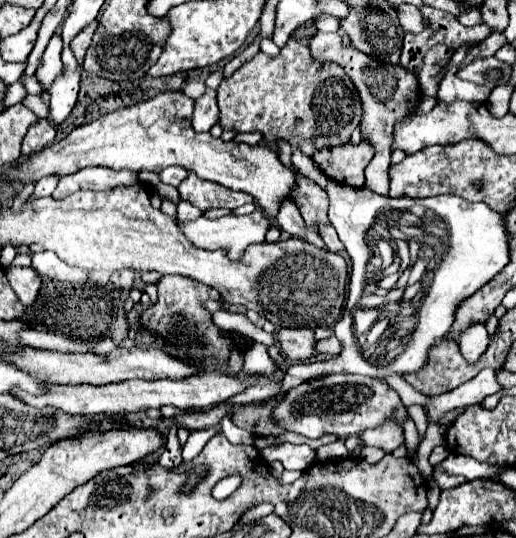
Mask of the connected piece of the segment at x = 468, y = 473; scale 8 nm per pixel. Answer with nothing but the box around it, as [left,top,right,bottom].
[435,454,497,480]

